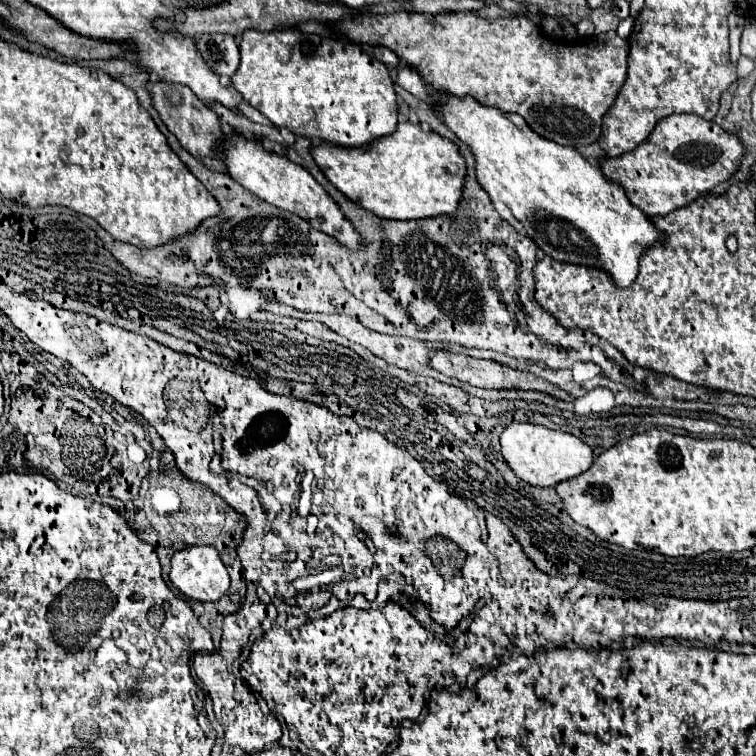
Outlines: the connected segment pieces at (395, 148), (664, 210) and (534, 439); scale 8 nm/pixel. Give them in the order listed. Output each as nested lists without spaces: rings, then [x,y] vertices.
[[[401,122],[393,134],[375,138],[367,146],[341,148],[321,144],[313,148],[311,154],[331,184],[379,218],[419,220],[453,214],[463,198],[467,164],[459,148],[449,138],[431,130],[425,132],[413,122]]]
[[[679,114],[659,122],[651,132],[651,142],[647,138],[623,156],[603,158],[601,168],[645,214],[665,216],[729,180],[741,168],[743,154],[745,148],[739,138],[727,134],[727,130],[713,120],[695,118],[695,114]]]
[[[511,422],[499,436],[501,440],[501,454],[511,470],[523,482],[531,486],[557,486],[559,482],[589,470],[593,464],[593,450],[573,434],[549,430],[537,424],[523,424]]]

